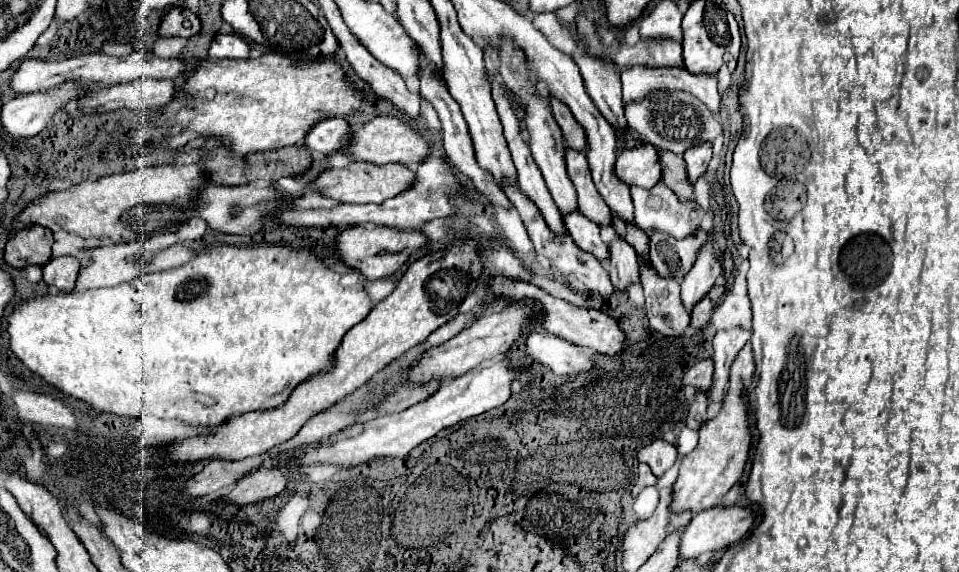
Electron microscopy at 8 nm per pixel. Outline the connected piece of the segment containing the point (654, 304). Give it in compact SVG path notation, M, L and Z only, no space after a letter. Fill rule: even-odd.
M642 261L640 279L650 327L664 337L682 337L690 325L690 313L680 301L680 285L672 279L660 279L654 267L648 267Z

